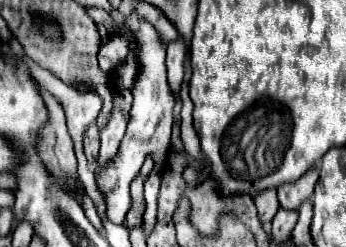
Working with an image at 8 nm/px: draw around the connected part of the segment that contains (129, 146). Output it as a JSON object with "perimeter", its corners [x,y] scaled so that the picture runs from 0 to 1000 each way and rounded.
{"perimeter":[[[413,97],[413,130],[390,138],[390,227],[402,251],[402,300],[390,308],[379,381],[384,381],[384,437],[379,478],[367,510],[367,543],[344,591],[338,632],[321,648],[321,664],[280,713],[286,769],[303,785],[309,826],[309,874],[321,899],[355,899],[361,866],[379,834],[373,794],[373,745],[390,721],[390,704],[408,688],[408,664],[425,623],[448,656],[477,656],[477,623],[488,599],[494,559],[494,502],[500,502],[500,429],[506,389],[494,372],[494,348],[483,332],[483,267],[477,267],[477,211],[483,178],[460,154],[460,130],[436,97]]]}

